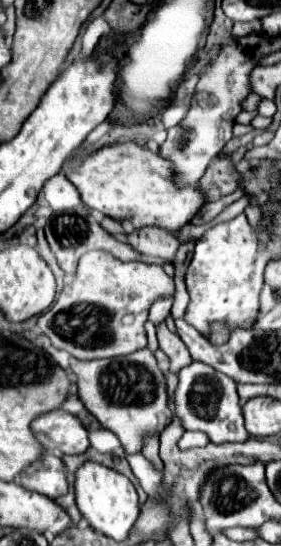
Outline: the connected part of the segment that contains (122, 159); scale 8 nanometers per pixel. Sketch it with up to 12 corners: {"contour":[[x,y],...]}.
{"contour":[[117,142],[65,176],[85,206],[175,234],[205,204],[171,164]]}

